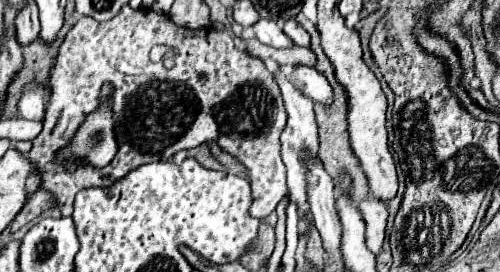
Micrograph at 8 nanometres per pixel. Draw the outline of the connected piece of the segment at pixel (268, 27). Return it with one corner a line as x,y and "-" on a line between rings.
258,20
254,28
254,34
256,38
262,42
262,44
268,44
268,46
274,46
274,48
292,48
292,40
284,34
282,26
278,26
278,22
274,20

